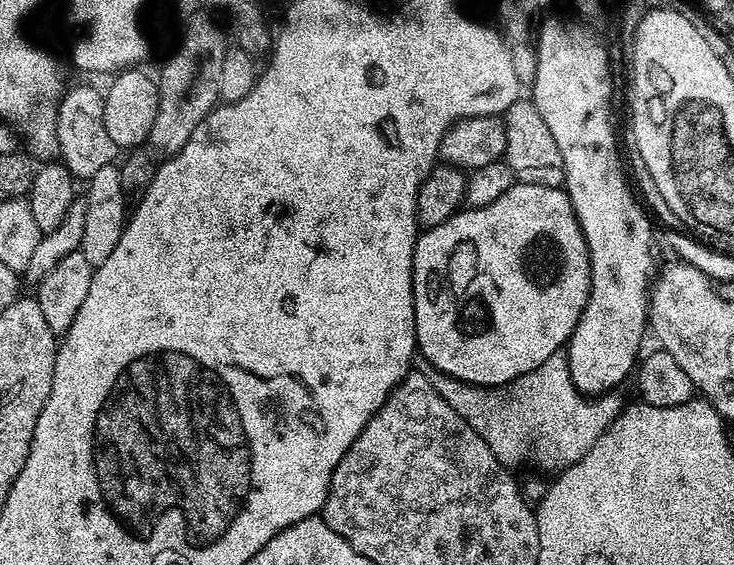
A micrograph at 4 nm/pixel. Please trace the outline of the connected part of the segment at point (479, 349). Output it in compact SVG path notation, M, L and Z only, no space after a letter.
M547 182L540 184L513 183L494 202L481 208L471 206L455 212L446 222L433 228L425 228L417 235L416 249L412 259L412 293L414 294L414 314L416 315L416 347L419 355L425 356L436 367L441 376L449 376L467 384L479 384L490 388L498 384L511 385L513 380L525 376L530 370L542 366L546 358L561 351L572 337L574 326L588 301L590 292L590 258L586 238L580 229L572 203L563 187L555 188Z

